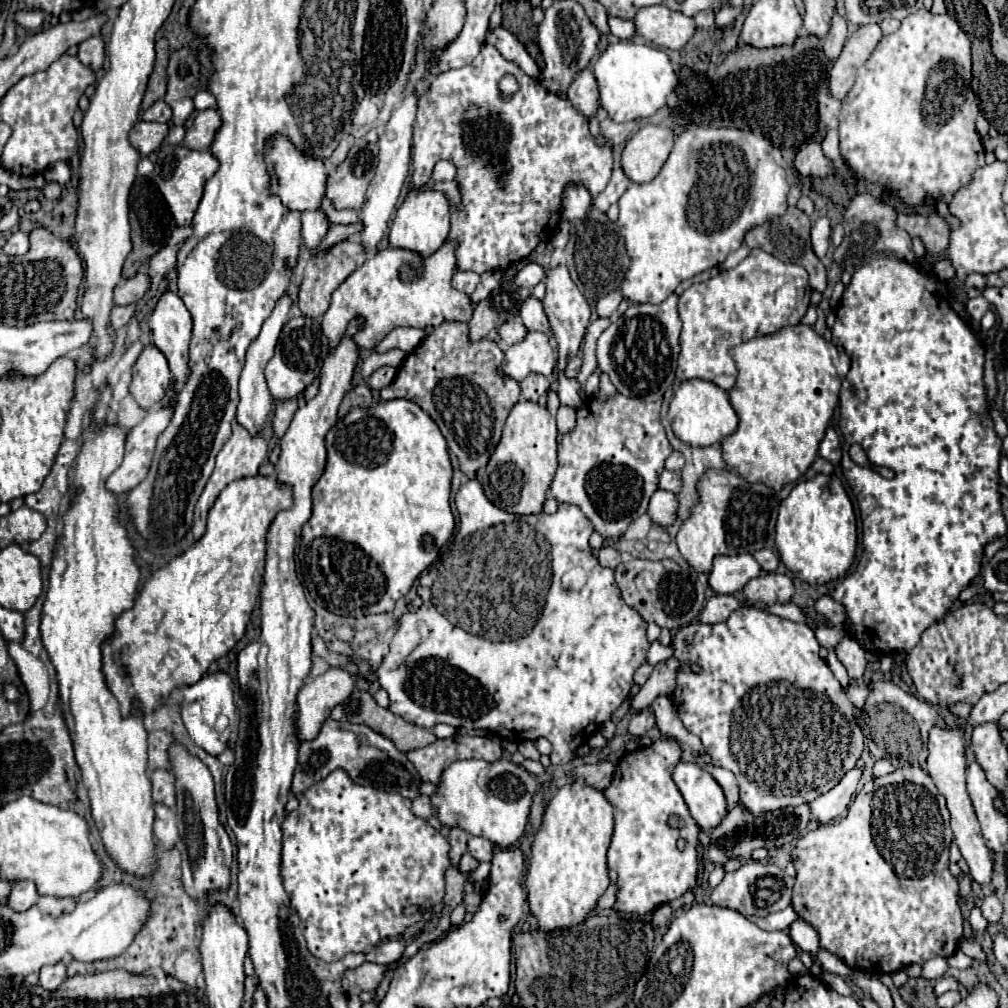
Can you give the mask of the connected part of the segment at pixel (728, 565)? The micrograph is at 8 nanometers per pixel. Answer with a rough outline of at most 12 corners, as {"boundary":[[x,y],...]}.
{"boundary":[[718,554],[708,584],[734,594],[756,576],[752,554]]}

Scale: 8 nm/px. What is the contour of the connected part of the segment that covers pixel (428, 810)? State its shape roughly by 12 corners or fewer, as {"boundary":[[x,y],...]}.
{"boundary":[[430,796],[414,798],[412,812],[440,828]]}

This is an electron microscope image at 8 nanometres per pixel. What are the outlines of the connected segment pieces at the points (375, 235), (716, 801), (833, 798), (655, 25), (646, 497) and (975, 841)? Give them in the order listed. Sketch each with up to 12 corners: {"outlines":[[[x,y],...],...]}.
{"outlines":[[[418,98],[392,112],[376,176],[360,210],[360,238],[376,252],[410,170]],[[678,762],[672,780],[702,830],[726,816],[710,772]],[[852,768],[826,794],[810,802],[812,820],[842,816],[864,768]],[[644,6],[636,34],[662,48],[680,50],[696,24],[666,6]],[[608,376],[562,436],[550,494],[616,540],[672,446],[660,402]],[[932,728],[926,772],[978,884],[992,852],[966,792],[964,728]]]}

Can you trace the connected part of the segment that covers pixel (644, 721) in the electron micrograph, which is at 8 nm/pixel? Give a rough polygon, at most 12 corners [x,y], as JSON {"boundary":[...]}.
{"boundary":[[642,710],[630,720],[628,732],[644,736],[654,724],[654,714]]}

